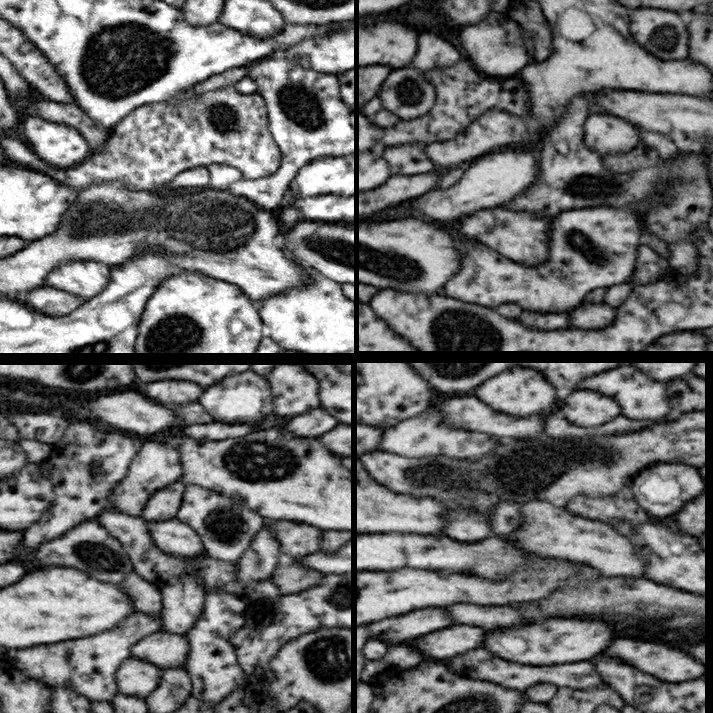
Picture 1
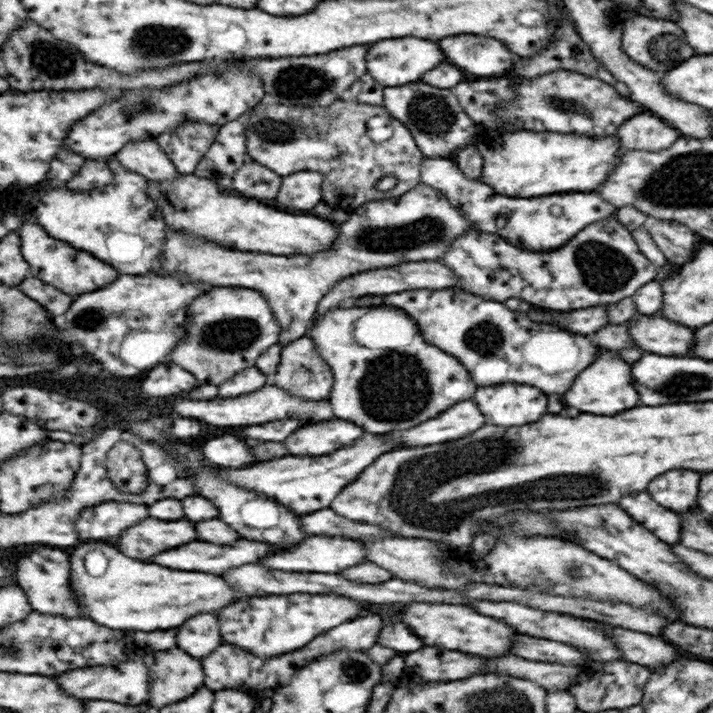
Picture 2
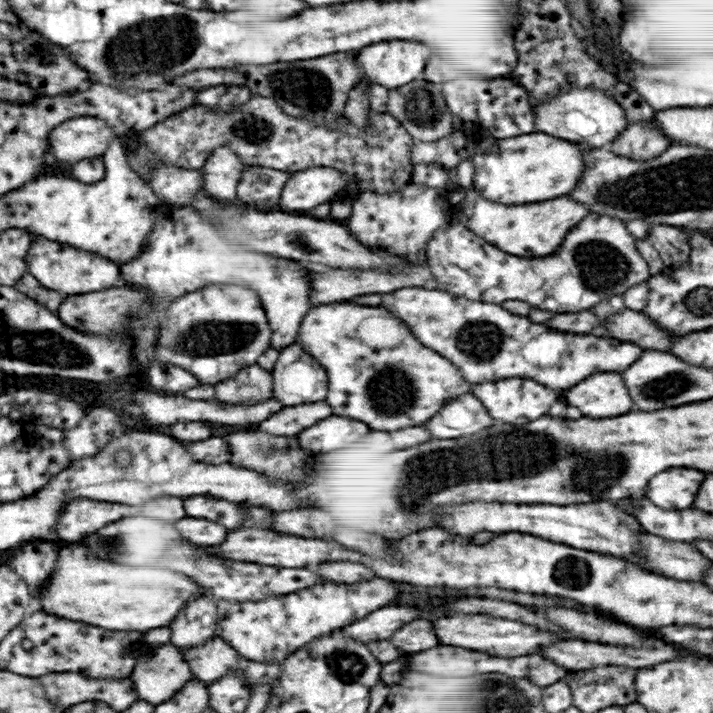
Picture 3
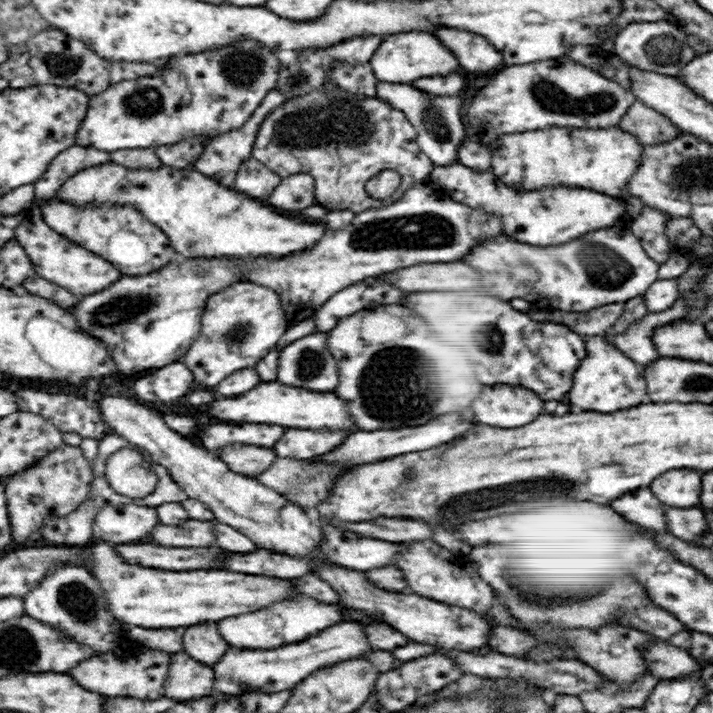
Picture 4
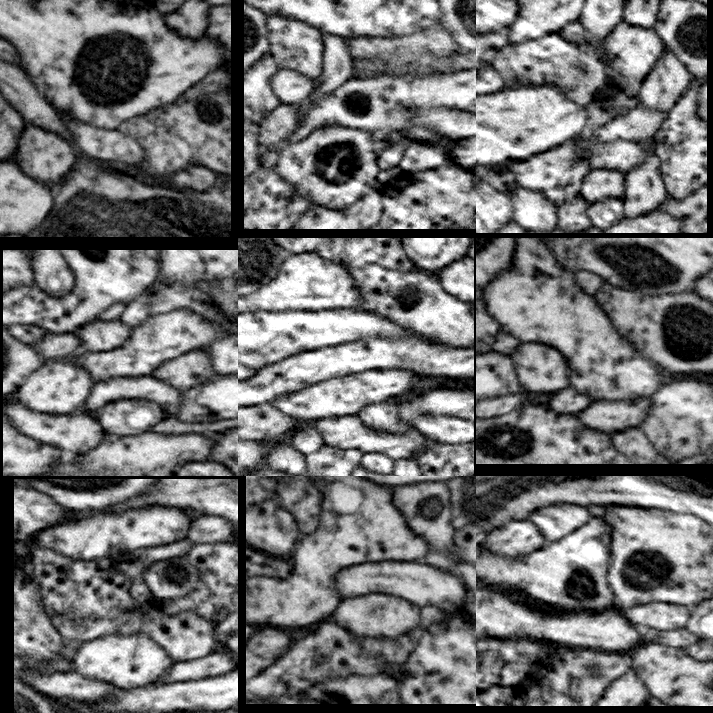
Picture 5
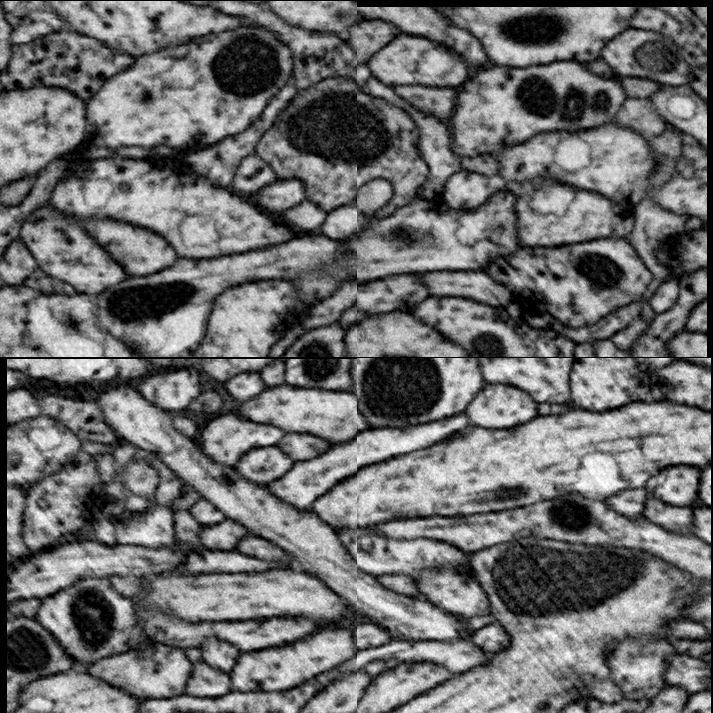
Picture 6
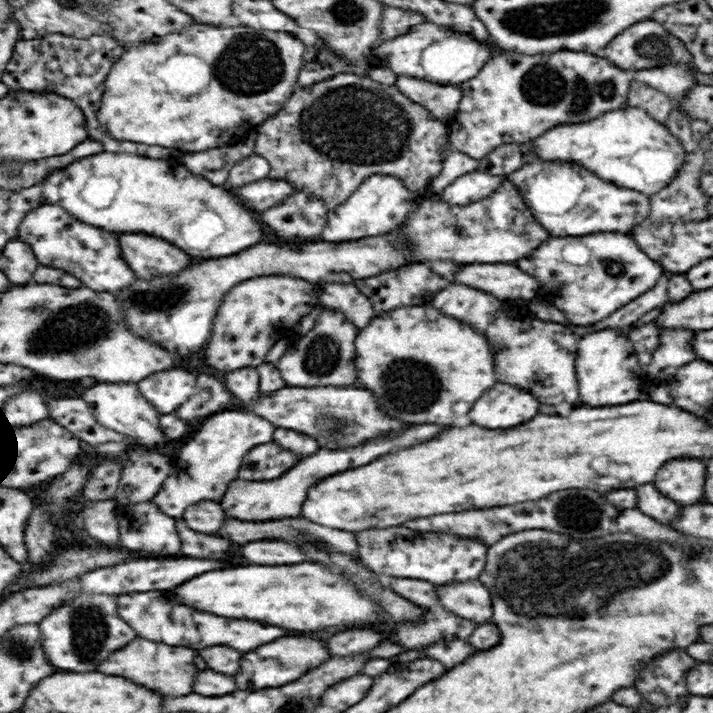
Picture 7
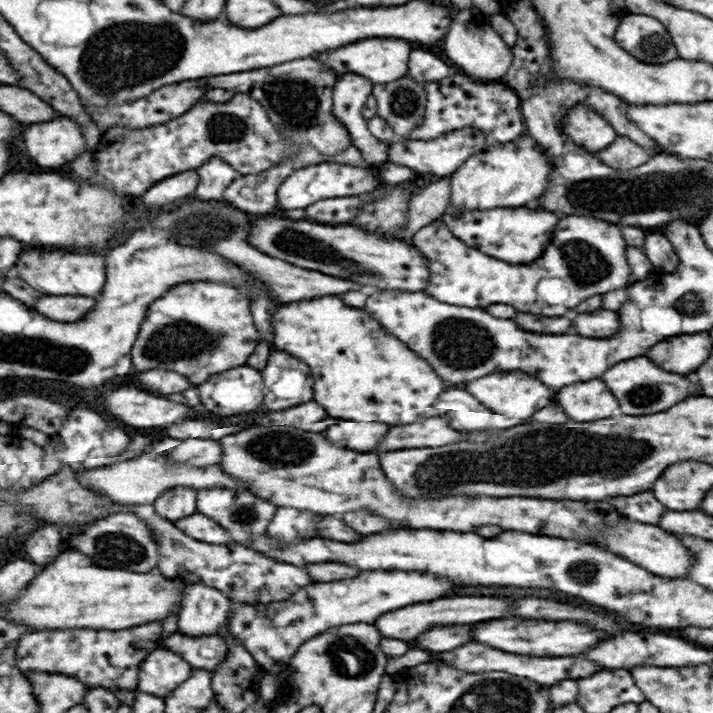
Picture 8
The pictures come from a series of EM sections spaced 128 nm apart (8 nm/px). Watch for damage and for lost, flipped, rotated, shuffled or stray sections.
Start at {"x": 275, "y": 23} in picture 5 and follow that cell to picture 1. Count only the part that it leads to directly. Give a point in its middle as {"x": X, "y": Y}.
{"x": 298, "y": 539}

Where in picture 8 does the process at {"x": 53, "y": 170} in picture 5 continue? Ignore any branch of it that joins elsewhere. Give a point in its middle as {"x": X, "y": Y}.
{"x": 55, "y": 143}

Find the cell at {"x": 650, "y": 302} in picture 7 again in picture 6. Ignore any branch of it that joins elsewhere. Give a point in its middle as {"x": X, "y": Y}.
{"x": 610, "y": 324}

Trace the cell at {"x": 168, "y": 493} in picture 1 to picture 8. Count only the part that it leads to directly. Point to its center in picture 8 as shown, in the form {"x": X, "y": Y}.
{"x": 181, "y": 503}

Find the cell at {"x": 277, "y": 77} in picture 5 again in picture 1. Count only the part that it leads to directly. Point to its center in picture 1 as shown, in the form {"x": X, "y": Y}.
{"x": 292, "y": 579}

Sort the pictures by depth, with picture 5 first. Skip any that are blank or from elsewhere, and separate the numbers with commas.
5, 1, 8, 3, 2, 4, 6, 7

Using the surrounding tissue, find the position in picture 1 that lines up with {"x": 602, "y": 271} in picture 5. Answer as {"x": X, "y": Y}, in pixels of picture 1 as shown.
{"x": 366, "y": 277}

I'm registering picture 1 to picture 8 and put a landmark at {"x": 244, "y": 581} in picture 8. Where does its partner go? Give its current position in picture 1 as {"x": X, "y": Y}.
{"x": 227, "y": 589}

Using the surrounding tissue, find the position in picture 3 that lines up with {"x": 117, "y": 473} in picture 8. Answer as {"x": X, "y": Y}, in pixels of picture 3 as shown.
{"x": 106, "y": 473}

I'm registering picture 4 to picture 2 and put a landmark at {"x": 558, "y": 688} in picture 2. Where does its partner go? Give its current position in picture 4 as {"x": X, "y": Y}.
{"x": 558, "y": 688}

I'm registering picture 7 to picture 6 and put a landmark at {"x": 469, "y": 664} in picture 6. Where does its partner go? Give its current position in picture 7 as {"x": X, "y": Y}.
{"x": 472, "y": 663}

